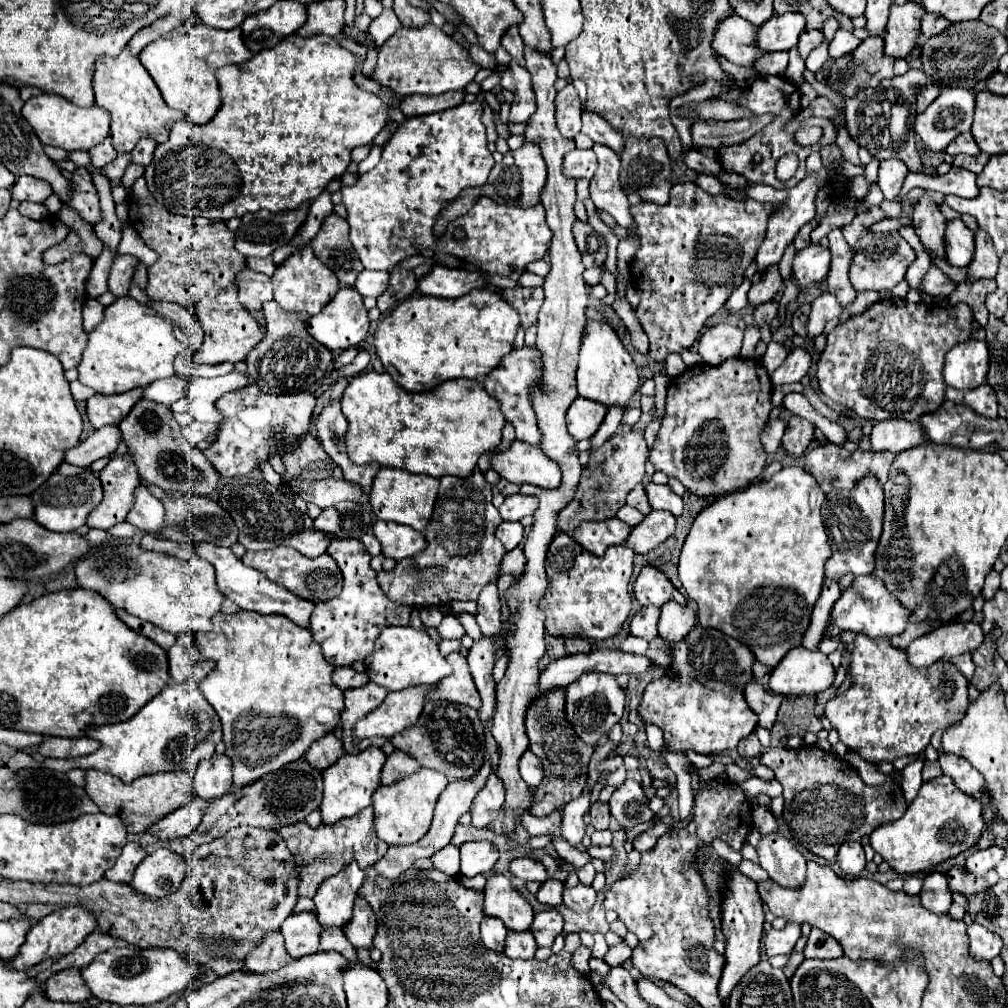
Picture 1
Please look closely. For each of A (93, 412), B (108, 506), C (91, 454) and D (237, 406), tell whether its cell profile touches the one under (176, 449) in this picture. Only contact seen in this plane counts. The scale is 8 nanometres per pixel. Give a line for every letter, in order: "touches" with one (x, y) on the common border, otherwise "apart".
A: touches (130, 409)
B: touches (135, 467)
C: touches (120, 432)
D: touches (212, 464)

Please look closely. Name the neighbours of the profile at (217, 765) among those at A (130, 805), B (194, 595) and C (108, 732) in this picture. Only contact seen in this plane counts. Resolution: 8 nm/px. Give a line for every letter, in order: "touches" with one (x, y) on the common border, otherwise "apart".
A: touches (192, 785)
B: apart
C: touches (203, 760)

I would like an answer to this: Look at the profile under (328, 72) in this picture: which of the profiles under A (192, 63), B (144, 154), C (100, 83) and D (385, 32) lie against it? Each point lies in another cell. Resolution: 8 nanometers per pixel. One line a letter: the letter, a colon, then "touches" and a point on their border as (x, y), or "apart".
A: touches (219, 92)
B: touches (152, 156)
C: touches (170, 131)
D: apart

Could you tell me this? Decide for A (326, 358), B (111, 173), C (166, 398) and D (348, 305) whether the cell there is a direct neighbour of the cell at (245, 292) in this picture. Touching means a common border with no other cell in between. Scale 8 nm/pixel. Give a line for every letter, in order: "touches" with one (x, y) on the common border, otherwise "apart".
A: touches (265, 302)
B: apart
C: apart
D: apart

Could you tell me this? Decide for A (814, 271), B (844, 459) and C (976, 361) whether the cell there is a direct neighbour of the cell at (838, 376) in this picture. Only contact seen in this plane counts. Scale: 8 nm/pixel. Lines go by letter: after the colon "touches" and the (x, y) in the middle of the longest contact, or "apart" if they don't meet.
A: apart
B: apart
C: touches (944, 359)

